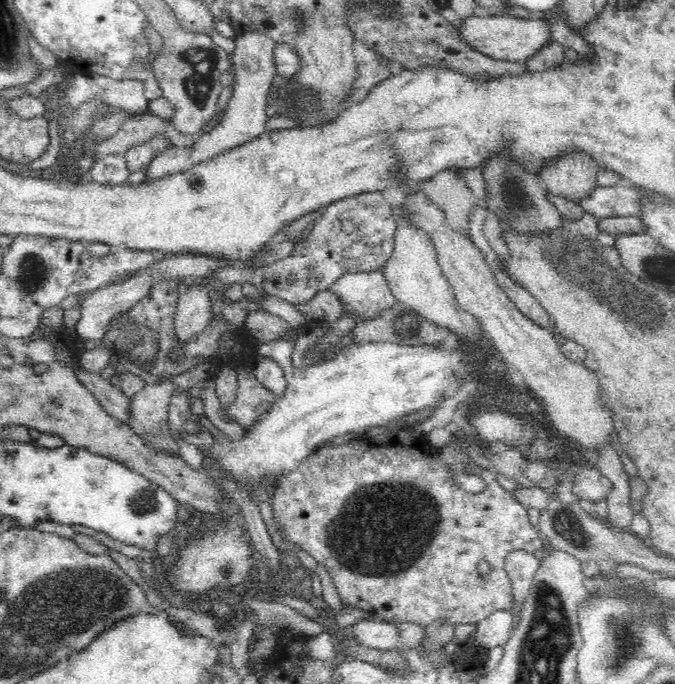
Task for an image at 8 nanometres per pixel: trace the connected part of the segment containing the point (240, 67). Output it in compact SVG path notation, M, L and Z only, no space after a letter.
M254 31L238 35L235 40L236 47L230 54L231 72L234 75L232 83L234 93L223 119L209 133L194 137L194 146L172 147L154 157L147 166L145 182L158 180L162 176L172 176L178 172L186 172L194 164L212 160L214 156L220 156L220 154L228 152L230 148L246 144L268 131L266 129L267 96L272 82L274 82L274 76L277 75L276 65L274 65L274 46L277 44L270 37Z

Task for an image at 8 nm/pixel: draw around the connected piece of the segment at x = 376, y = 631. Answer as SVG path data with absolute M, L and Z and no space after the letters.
M364 619L353 626L352 634L358 644L378 650L399 648L400 627L380 619Z

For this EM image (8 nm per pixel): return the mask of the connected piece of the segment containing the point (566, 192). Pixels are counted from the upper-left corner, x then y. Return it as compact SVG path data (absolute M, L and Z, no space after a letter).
M576 149L546 161L538 175L549 192L579 204L579 200L587 197L597 186L598 169L598 163L592 155L582 151L582 149Z

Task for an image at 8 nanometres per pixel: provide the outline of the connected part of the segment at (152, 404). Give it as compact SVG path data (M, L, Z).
M172 375L160 376L163 377L161 382L154 382L153 384L146 383L144 387L138 391L132 398L130 398L130 429L134 431L141 440L144 440L147 445L150 445L153 450L169 454L170 456L180 457L180 445L173 440L169 432L167 420L169 411L172 407L172 398L174 391L174 383L168 378Z

